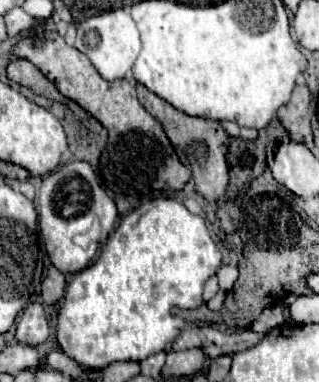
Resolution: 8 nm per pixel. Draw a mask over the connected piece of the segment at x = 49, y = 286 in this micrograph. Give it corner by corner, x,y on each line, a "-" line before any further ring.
51,266
45,280
43,280
43,292
41,292
43,304
57,304
63,298
65,284
67,284
65,276
57,268

